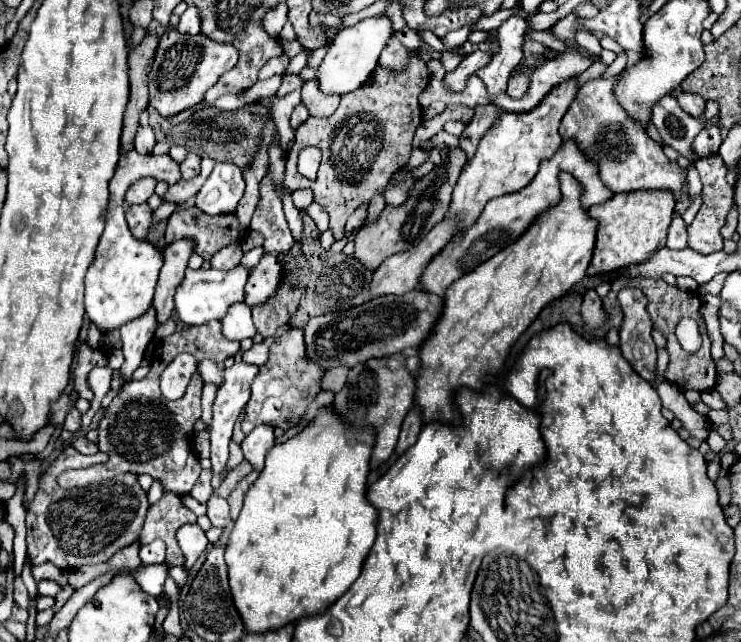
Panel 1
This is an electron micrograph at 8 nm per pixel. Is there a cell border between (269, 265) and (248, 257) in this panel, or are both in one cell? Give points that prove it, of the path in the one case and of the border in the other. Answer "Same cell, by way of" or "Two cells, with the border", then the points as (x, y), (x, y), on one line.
Two cells, with the border (249, 270), (252, 269), (252, 267), (255, 267), (260, 262), (260, 259), (263, 257), (263, 254), (265, 252)

